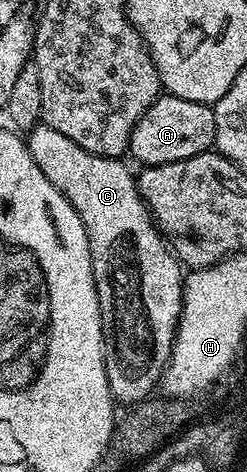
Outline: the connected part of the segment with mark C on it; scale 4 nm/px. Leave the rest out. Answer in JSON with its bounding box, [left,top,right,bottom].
[27,122,185,404]

